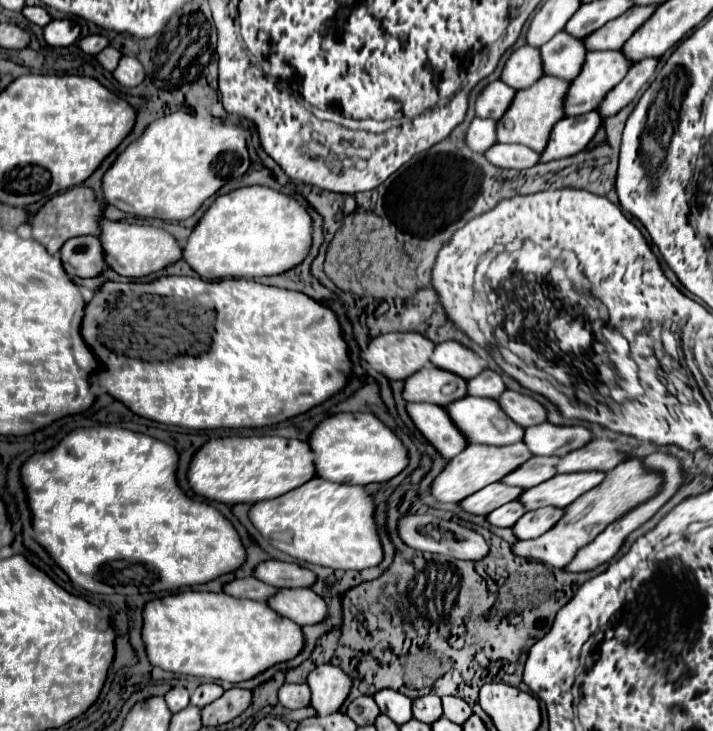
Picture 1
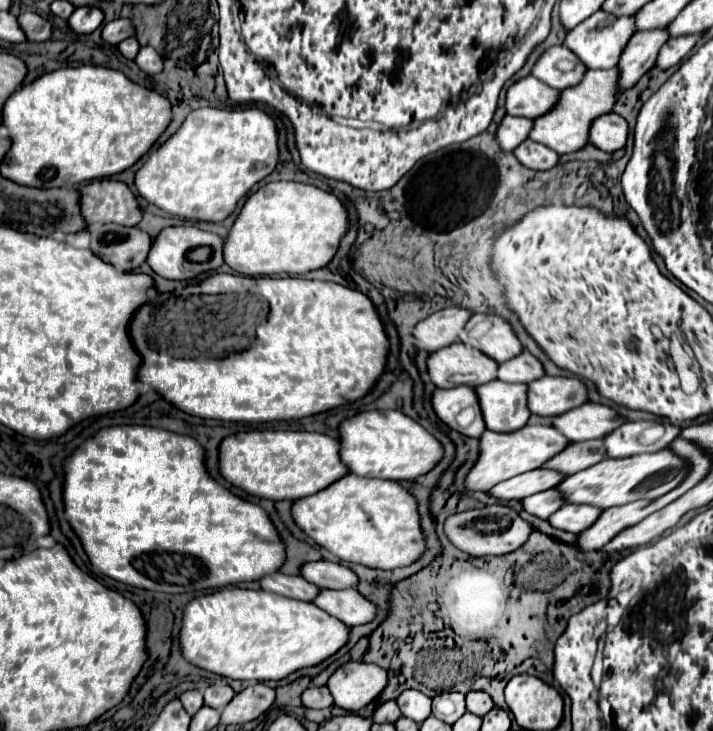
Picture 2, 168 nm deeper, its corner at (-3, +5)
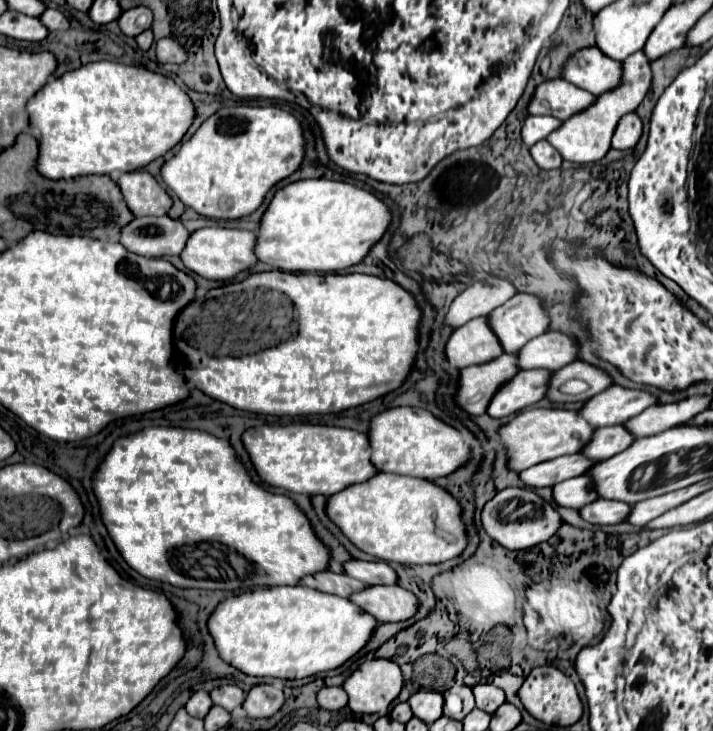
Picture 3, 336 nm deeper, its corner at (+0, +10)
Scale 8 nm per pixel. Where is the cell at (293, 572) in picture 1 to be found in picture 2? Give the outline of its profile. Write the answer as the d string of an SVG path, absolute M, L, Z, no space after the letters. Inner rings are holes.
M311 561L301 565L301 577L321 589L347 589L357 585L357 575L339 563Z

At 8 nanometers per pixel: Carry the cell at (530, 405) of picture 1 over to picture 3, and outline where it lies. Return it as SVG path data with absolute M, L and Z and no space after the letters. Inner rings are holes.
M576 360L572 364L568 364L566 368L558 370L552 374L552 380L550 380L550 388L548 388L548 398L554 400L554 402L578 402L578 400L588 400L596 394L600 394L602 390L606 390L608 386L612 384L612 378L598 366L592 366L584 360ZM572 378L580 378L588 384L588 390L584 394L576 394L576 396L570 396L570 394L564 394L560 392L560 386L566 384L568 380Z

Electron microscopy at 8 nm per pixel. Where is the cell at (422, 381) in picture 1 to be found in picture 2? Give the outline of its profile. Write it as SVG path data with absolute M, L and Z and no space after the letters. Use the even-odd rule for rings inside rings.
M461 343L443 347L427 359L427 373L437 389L447 389L449 377L457 373L475 373L479 383L487 383L497 377L497 367L493 359Z

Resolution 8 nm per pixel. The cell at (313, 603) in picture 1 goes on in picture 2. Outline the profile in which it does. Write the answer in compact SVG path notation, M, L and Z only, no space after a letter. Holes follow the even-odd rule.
M321 589L313 603L345 625L363 625L375 617L375 607L357 589Z

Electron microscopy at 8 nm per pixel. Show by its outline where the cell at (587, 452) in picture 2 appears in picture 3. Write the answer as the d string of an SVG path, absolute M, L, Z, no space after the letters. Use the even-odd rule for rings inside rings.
M624 424L596 428L592 442L582 452L592 460L606 460L626 450L634 440L636 438L632 436L632 432L628 432L628 428L624 428Z

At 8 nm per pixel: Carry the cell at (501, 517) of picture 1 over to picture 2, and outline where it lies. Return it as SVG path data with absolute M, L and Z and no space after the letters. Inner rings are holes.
M547 489L541 493L535 493L531 497L521 499L521 505L527 513L539 517L539 519L547 519L553 511L557 511L565 501L561 499L561 495L555 489Z

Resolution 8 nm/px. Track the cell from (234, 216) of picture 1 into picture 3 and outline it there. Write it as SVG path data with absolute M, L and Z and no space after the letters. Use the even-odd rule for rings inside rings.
M298 180L278 190L258 230L260 262L288 272L338 272L368 256L392 224L392 210L354 184L338 180Z

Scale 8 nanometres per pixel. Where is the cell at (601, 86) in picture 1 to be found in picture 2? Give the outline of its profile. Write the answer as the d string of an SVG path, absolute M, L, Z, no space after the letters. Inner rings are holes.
M653 29L653 31L641 31L631 37L631 41L623 47L623 53L619 55L617 69L619 69L619 95L631 89L655 63L657 51L663 43L667 43L667 31L665 29Z

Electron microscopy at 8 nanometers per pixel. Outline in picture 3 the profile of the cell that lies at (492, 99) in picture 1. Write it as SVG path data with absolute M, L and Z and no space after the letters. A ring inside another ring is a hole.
M550 80L536 88L536 94L528 106L530 114L550 114L560 120L568 120L576 112L584 112L596 102L596 96L576 88L566 80Z

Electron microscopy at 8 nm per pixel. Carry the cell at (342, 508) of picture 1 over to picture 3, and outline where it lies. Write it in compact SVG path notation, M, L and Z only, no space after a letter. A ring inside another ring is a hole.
M380 472L328 498L328 516L364 552L390 564L440 564L466 548L460 502L432 480Z

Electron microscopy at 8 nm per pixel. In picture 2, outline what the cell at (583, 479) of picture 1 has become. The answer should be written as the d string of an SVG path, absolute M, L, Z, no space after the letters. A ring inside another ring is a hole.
M661 449L655 453L643 453L633 455L625 459L603 459L593 467L587 467L575 475L567 475L555 489L563 493L563 499L567 503L587 503L599 509L625 505L637 499L655 499L683 481L687 473L687 465L675 457L671 451Z

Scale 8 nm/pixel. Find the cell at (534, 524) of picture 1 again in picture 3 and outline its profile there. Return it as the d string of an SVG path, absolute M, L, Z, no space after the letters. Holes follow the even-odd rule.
M596 500L580 510L582 518L590 524L620 524L628 512L632 512L632 506L616 500Z

